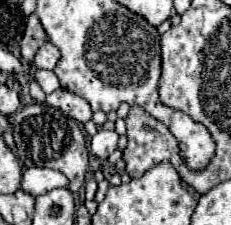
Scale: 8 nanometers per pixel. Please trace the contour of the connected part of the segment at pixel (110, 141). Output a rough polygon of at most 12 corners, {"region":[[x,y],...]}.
{"region":[[98,130],[90,152],[106,160],[118,144],[114,130]]}

